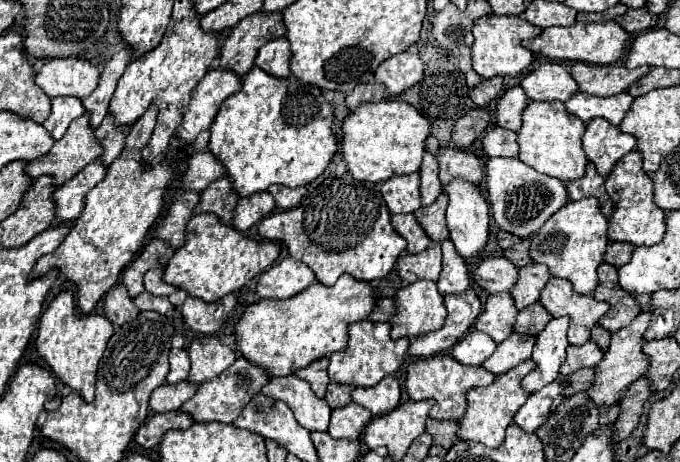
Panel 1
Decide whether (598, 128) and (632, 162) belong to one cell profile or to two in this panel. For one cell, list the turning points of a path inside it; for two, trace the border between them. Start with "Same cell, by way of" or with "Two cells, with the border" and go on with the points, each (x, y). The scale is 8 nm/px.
Two cells, with the border (606, 178), (611, 174), (619, 159), (622, 159), (627, 153), (631, 153), (636, 148)

